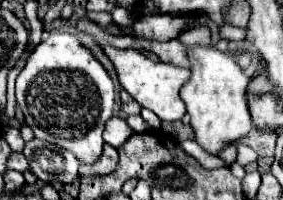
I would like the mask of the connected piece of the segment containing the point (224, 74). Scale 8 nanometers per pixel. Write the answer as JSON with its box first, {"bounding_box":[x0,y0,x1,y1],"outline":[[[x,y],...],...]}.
{"bounding_box":[181,46,253,156],"outline":[[[191,46],[189,58],[191,58],[191,80],[187,82],[187,86],[183,86],[181,100],[185,102],[187,114],[191,116],[195,142],[211,156],[219,156],[225,146],[237,142],[253,128],[245,100],[245,88],[251,78],[245,76],[243,68],[235,62],[235,56],[223,54],[215,48]]]}

